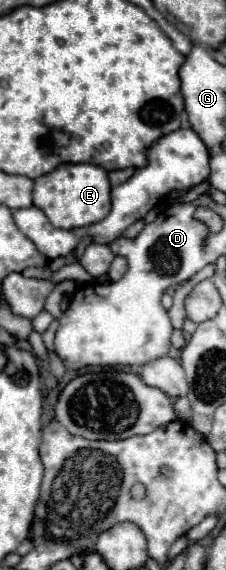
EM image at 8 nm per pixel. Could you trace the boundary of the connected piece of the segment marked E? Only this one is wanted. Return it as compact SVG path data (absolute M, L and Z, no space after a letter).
M62 164L54 172L34 180L34 206L40 208L56 228L96 224L106 218L112 208L108 172L96 164Z

